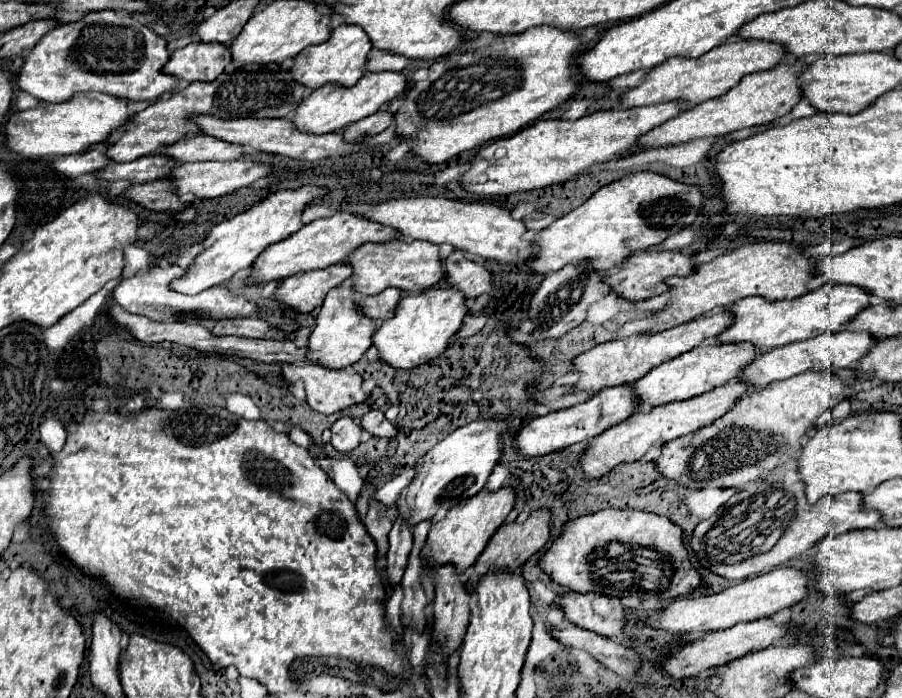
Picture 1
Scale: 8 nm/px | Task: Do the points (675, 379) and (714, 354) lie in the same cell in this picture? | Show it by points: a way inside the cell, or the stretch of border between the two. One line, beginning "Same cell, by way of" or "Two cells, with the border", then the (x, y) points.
Same cell, by way of (681, 383)

